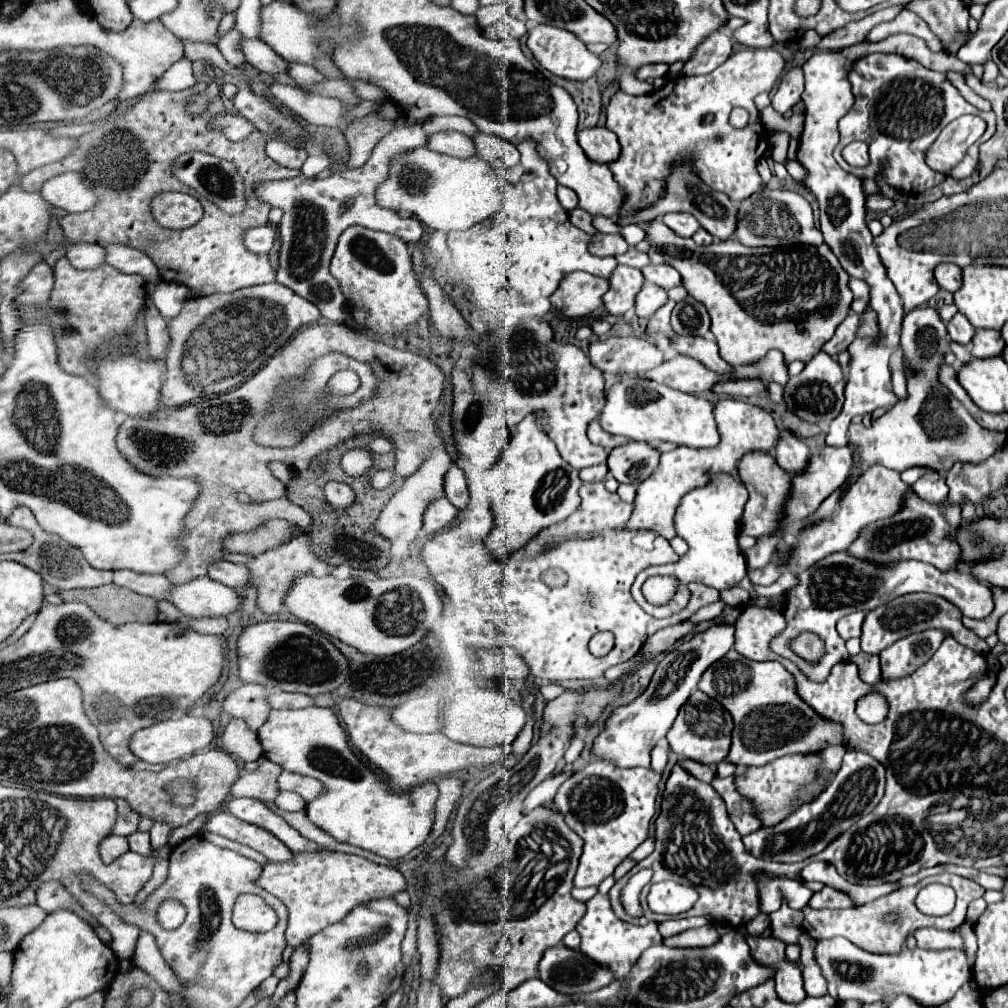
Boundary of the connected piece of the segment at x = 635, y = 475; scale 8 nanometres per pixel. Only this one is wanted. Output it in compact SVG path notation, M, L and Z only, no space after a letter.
M625 443L609 453L609 471L619 483L639 485L659 465L659 451L649 443Z

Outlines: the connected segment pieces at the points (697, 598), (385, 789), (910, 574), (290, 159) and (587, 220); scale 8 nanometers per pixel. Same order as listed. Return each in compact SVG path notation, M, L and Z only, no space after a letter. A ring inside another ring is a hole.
M691 583L689 589L691 589L691 601L689 601L689 605L687 605L687 609L685 609L683 613L679 613L679 615L673 617L673 623L685 621L685 619L689 619L697 609L701 609L701 607L705 607L705 605L709 605L709 603L719 601L719 591L709 589L709 587L705 587L705 585L695 585L695 583Z
M319 707L273 709L267 723L259 729L259 741L263 747L263 755L269 761L277 763L287 771L315 777L323 783L323 793L311 803L307 803L307 817L321 831L327 831L327 835L331 835L335 841L361 847L389 861L399 861L427 839L435 821L435 801L439 797L437 785L433 781L427 781L407 791L393 791L389 783L371 769L369 763L357 759L357 755L349 749L347 735L341 729L339 719L331 709L319 709Z
M841 551L841 553L827 555L819 563L811 565L797 579L799 579L799 583L797 583L795 591L789 593L789 607L785 609L789 627L777 639L773 639L771 649L775 653L795 661L813 681L823 681L835 663L849 659L845 641L839 637L835 625L841 617L845 617L853 611L871 611L871 609L879 607L879 603L887 603L895 597L901 597L907 593L919 593L919 591L945 597L947 601L957 605L963 615L973 617L973 619L989 617L995 607L993 591L987 585L973 579L971 573L959 571L959 569L943 573L943 571L935 569L933 565L921 563L921 561L901 561L895 565L877 565L877 563L855 559L855 557L847 555L845 551ZM801 633L815 633L825 643L825 655L819 661L809 663L809 661L801 659L795 651L791 651L789 643L795 637L799 637Z
M279 139L267 141L265 151L273 161L277 161L279 165L289 167L289 169L301 169L301 165L307 159L307 151L305 149L297 149L297 147L289 145L285 141L279 141Z
M575 207L575 209L569 213L569 217L571 217L571 223L573 223L575 227L583 229L585 233L589 233L589 235L595 235L595 233L597 233L597 229L593 227L593 215L591 215L589 211L583 211L581 207Z

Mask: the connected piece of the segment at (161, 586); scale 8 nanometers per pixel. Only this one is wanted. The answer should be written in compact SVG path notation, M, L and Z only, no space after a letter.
M115 571L115 585L127 587L139 595L147 595L153 599L161 599L171 591L171 581L165 579L165 575L141 575L135 571Z

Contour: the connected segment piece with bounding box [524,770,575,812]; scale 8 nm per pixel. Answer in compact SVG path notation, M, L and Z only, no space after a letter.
M575 771L558 774L551 779L547 779L540 783L535 789L529 792L524 800L524 808L526 812L530 812L540 805L543 805L550 799L553 800L560 785L565 782Z

